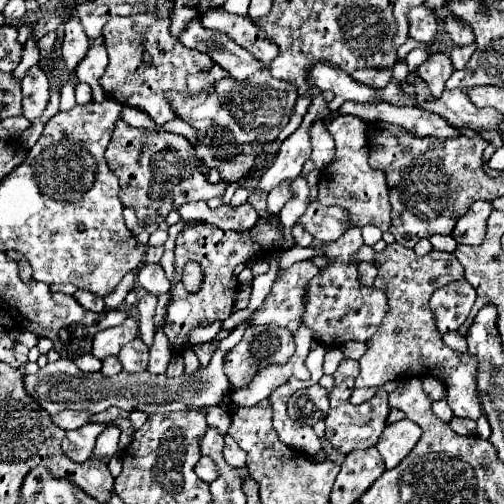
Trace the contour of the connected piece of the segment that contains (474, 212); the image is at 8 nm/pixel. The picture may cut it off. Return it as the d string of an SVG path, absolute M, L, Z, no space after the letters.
M475 201L469 211L457 221L451 237L457 243L465 245L479 245L485 237L485 227L487 227L487 217L493 211L493 205L487 201Z

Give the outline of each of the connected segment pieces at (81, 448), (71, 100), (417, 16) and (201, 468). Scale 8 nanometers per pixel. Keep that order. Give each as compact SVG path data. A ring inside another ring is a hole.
M87 423L85 427L81 429L75 429L75 431L67 431L65 433L65 439L61 443L65 455L77 463L83 463L87 461L91 455L93 455L93 449L95 449L95 439L97 435L105 429L103 423Z
M65 83L61 87L61 111L67 111L71 107L75 107L75 85Z
M417 7L409 13L409 37L421 41L421 43L431 43L437 35L437 19L433 11L427 7Z
M201 457L199 463L195 465L195 473L197 473L205 483L211 483L211 481L217 477L217 467L215 467L213 459Z

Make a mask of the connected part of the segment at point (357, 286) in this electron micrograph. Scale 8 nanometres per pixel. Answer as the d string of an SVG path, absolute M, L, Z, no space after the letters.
M351 227L341 235L341 239L333 243L313 241L309 247L323 251L327 259L327 267L323 267L315 279L309 281L305 291L305 313L303 325L309 327L315 339L325 347L343 347L347 341L367 341L381 327L387 313L387 297L385 291L377 287L365 287L359 277L359 261L355 261L355 253L363 245L361 229Z

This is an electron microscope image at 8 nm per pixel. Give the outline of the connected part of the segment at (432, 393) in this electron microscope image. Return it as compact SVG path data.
M425 377L425 379L423 379L423 387L425 387L425 393L427 393L431 399L441 399L441 397L445 395L445 385L443 385L439 379Z

